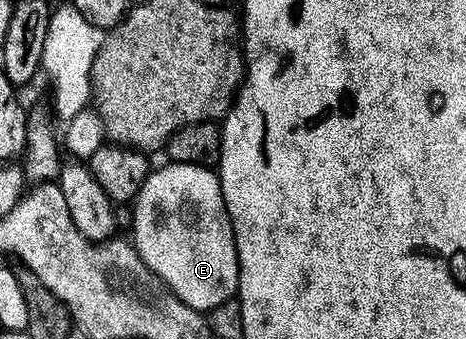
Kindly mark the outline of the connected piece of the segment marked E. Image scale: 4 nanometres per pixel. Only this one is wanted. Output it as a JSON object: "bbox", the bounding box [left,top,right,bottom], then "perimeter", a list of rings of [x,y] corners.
{"bbox":[131,162,239,312],"perimeter":[[[169,162],[150,169],[143,188],[139,188],[131,203],[131,245],[153,275],[179,296],[183,304],[207,312],[215,304],[234,297],[239,284],[239,256],[235,248],[235,236],[231,220],[227,216],[225,201],[221,195],[220,177],[208,166]]]}

